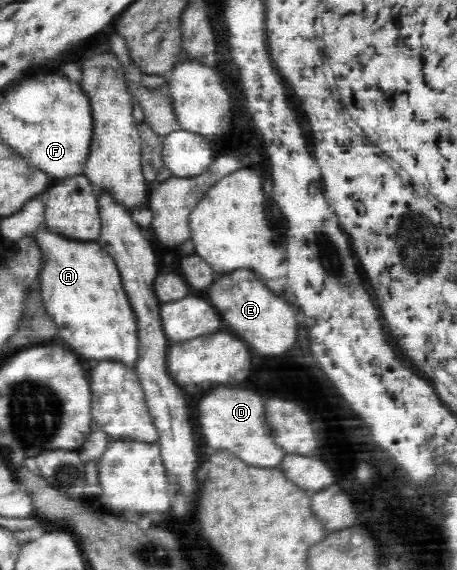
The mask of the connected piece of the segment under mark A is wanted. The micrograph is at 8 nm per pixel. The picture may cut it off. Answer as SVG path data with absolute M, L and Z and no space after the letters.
M52 231L34 236L38 236L36 240L40 245L44 245L44 253L52 257L44 261L44 267L40 267L40 291L44 307L58 325L62 339L74 353L86 359L110 359L126 365L136 363L136 317L130 309L112 257L100 249L97 241L67 239Z

